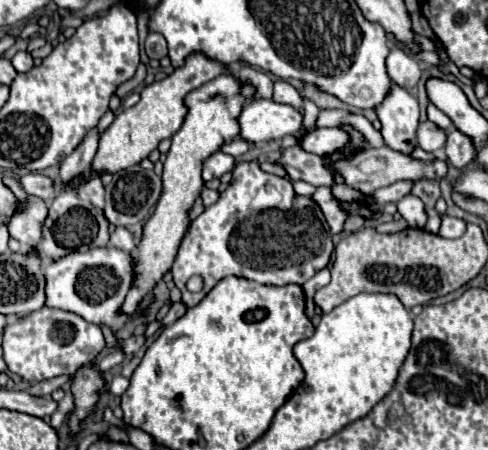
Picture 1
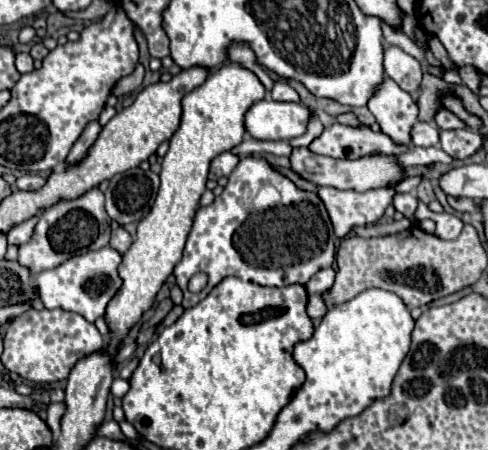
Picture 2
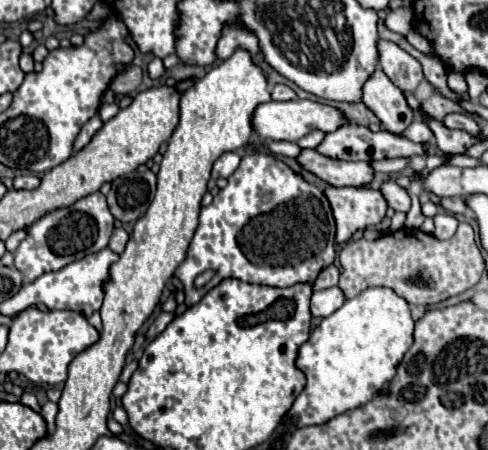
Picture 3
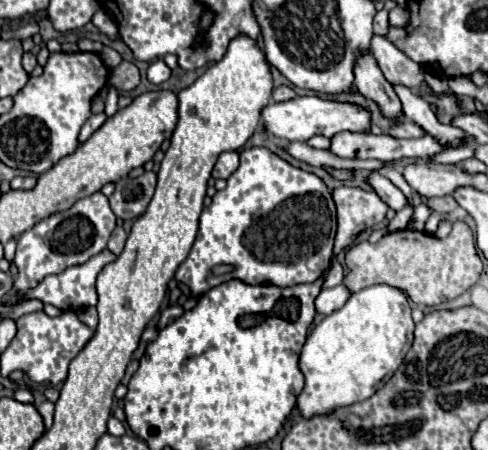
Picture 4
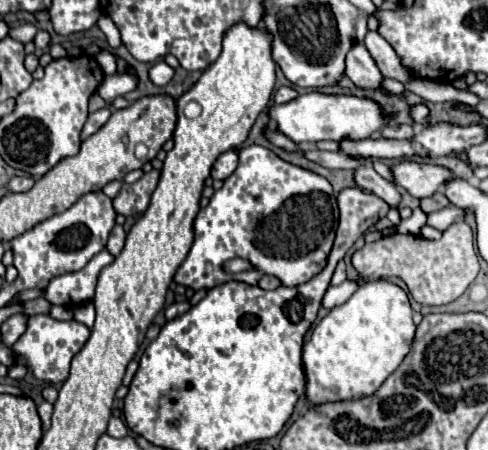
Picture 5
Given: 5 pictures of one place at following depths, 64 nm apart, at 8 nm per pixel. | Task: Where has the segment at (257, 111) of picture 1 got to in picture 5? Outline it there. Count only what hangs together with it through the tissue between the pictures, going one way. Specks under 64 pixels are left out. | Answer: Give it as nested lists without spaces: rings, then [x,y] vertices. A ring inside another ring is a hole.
[[[308,92],[290,100],[288,104],[276,104],[270,110],[270,120],[278,126],[282,134],[286,134],[292,142],[320,142],[320,140],[364,140],[370,138],[372,132],[382,130],[388,124],[388,114],[370,98],[358,98],[348,94],[320,94]]]

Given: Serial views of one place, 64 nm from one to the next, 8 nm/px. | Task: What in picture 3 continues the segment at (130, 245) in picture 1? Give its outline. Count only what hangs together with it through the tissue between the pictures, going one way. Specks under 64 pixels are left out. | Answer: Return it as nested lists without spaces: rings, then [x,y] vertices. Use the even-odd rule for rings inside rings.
[[[116,228],[116,230],[112,232],[112,238],[110,238],[108,248],[110,248],[112,252],[116,252],[116,254],[122,254],[124,248],[126,248],[126,242],[128,242],[126,230],[124,230],[124,228]]]

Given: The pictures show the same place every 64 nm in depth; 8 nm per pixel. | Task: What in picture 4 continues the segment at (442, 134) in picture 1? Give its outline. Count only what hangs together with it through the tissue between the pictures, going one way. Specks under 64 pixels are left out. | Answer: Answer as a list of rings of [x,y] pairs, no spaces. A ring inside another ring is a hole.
[[[404,120],[404,122],[396,124],[396,126],[392,126],[392,128],[388,130],[388,134],[394,136],[394,138],[416,138],[416,136],[422,136],[424,130],[422,130],[420,126],[416,126],[414,122]]]

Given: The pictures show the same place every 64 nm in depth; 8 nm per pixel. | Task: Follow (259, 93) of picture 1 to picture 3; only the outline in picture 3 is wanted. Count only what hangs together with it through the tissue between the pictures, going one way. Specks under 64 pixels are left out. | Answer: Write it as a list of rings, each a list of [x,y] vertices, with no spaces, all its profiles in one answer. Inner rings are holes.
[[[240,20],[222,28],[222,36],[216,44],[216,58],[222,60],[222,58],[232,56],[232,48],[248,48],[248,52],[252,52],[252,56],[256,56],[260,50],[256,34],[248,28],[244,28],[244,24]]]

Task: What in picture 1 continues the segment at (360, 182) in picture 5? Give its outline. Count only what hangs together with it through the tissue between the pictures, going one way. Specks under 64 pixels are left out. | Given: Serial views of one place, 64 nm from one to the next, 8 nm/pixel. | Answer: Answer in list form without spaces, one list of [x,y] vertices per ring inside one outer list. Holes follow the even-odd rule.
[[[406,194],[402,200],[396,202],[398,212],[408,220],[410,228],[424,228],[426,224],[426,212],[424,212],[424,204],[420,198]]]

